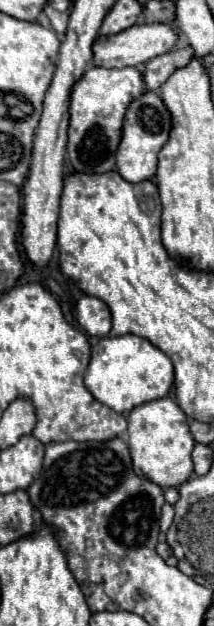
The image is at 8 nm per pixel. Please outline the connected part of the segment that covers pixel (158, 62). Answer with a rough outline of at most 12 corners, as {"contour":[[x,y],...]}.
{"contour":[[190,45],[154,57],[144,67],[144,81],[150,91],[194,57]]}

